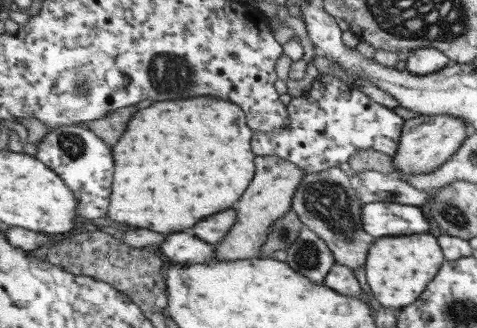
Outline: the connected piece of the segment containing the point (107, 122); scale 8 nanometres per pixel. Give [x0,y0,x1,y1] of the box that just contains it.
[85,106,138,147]

